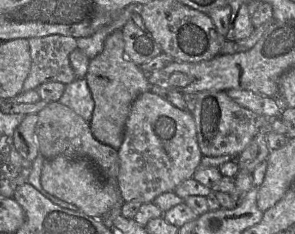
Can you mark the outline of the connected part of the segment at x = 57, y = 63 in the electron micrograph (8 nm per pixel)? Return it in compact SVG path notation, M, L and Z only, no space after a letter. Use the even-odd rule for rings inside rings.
M59 34L28 39L31 67L24 81L22 93L34 90L47 82L65 85L77 79L69 55L77 48L77 40Z

